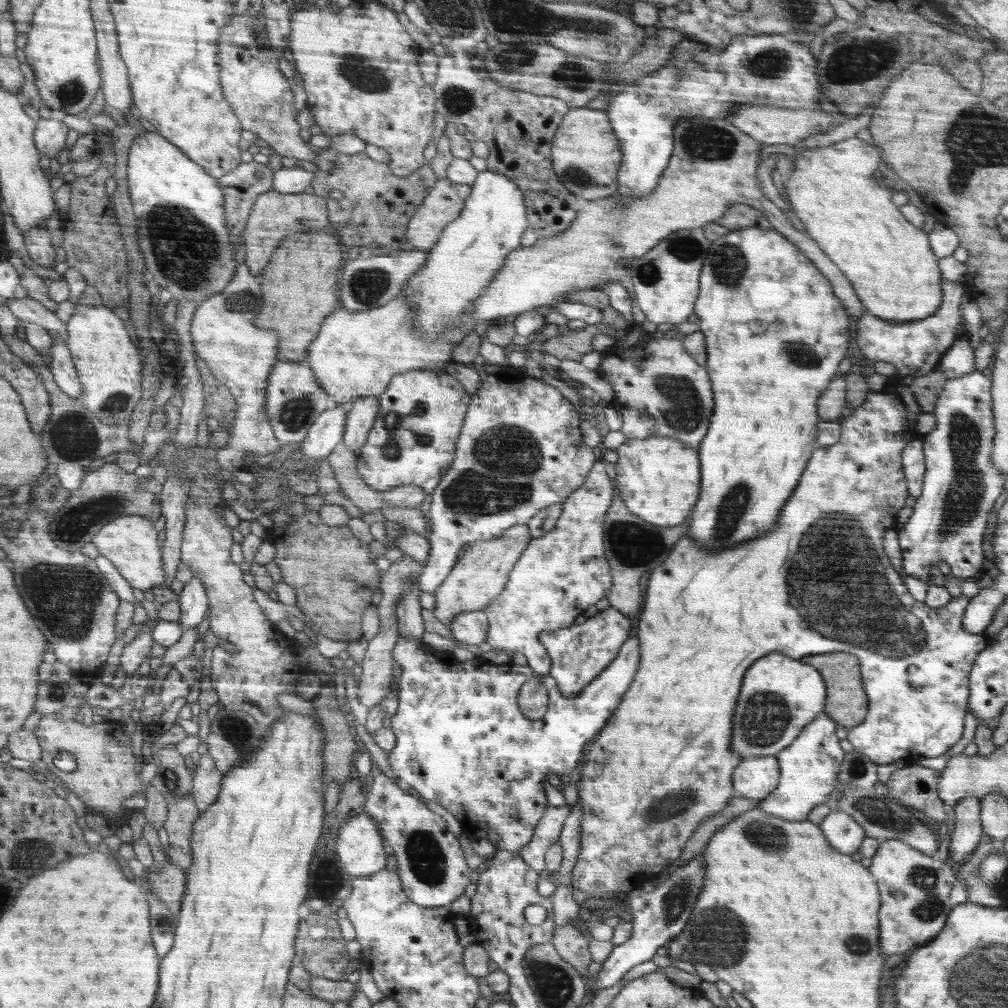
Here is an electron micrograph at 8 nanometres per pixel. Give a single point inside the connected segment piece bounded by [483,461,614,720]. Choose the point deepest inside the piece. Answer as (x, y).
(559, 575)

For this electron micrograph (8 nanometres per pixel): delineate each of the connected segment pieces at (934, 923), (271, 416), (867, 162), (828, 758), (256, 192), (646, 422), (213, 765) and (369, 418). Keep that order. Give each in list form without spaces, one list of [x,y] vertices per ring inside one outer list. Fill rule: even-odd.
[[[896,839],[882,841],[868,862],[881,893],[882,930],[878,944],[881,950],[890,956],[906,953],[916,944],[924,944],[940,934],[948,922],[948,910],[952,908],[949,899],[954,883],[952,868],[936,856],[928,856]]]
[[[280,360],[272,366],[268,376],[266,388],[267,402],[264,408],[268,420],[272,423],[274,436],[282,446],[288,443],[300,444],[309,432],[309,428],[316,422],[319,415],[326,410],[333,409],[330,396],[314,377],[314,368],[306,360],[286,361]]]
[[[857,136],[826,147],[802,148],[793,160],[795,169],[784,179],[787,202],[801,220],[808,236],[818,243],[824,254],[850,281],[855,296],[864,304],[865,310],[892,323],[910,323],[932,316],[943,302],[940,259],[933,252],[927,234],[911,225],[890,202],[892,191],[878,186],[874,178],[880,164],[878,150]]]
[[[828,714],[814,724],[806,724],[806,730],[790,748],[778,756],[780,764],[780,783],[757,808],[765,814],[791,822],[807,820],[808,814],[816,806],[827,803],[830,793],[837,784],[837,775],[846,757],[846,748],[842,748],[842,736],[838,736],[838,722]]]
[[[242,161],[240,167],[220,179],[220,184],[225,188],[226,217],[236,252],[240,243],[238,240],[244,234],[257,199],[271,190],[275,175],[276,171],[266,163]]]
[[[611,306],[601,310],[601,323],[609,327],[616,340],[606,352],[606,359],[600,368],[602,377],[614,388],[612,406],[622,414],[620,432],[627,438],[643,439],[650,436],[676,437],[699,449],[701,440],[708,434],[716,408],[712,380],[709,371],[699,365],[680,339],[660,338],[644,333],[631,348],[618,345],[632,329],[624,314]]]
[[[210,753],[202,755],[200,765],[195,769],[195,786],[192,794],[203,814],[220,798],[225,784],[225,776],[218,769],[217,761]]]
[[[364,396],[354,400],[350,406],[351,410],[345,420],[341,443],[351,451],[358,452],[366,442],[368,432],[374,426],[374,420],[376,420],[380,409],[379,398]]]

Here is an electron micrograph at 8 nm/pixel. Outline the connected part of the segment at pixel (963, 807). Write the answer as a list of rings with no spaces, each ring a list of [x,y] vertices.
[[[976,796],[960,799],[955,805],[955,811],[956,820],[952,823],[954,832],[950,835],[948,857],[962,862],[971,856],[982,837],[980,799]]]

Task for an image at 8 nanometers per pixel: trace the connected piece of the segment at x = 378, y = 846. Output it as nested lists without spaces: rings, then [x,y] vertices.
[[[368,813],[350,818],[340,827],[336,854],[353,877],[371,876],[386,869],[388,854],[376,821]]]

